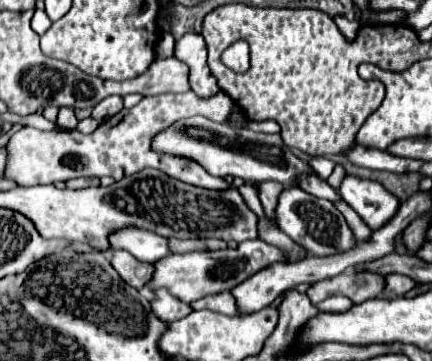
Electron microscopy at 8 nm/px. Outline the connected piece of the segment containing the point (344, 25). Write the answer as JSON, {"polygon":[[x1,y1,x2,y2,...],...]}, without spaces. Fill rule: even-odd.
{"polygon":[[337,16,337,20,335,20,335,24,339,26,339,30,343,32,343,36,347,38,347,40,353,40,355,38,355,34,357,34,357,30,359,30,359,20,347,20,345,16]]}

